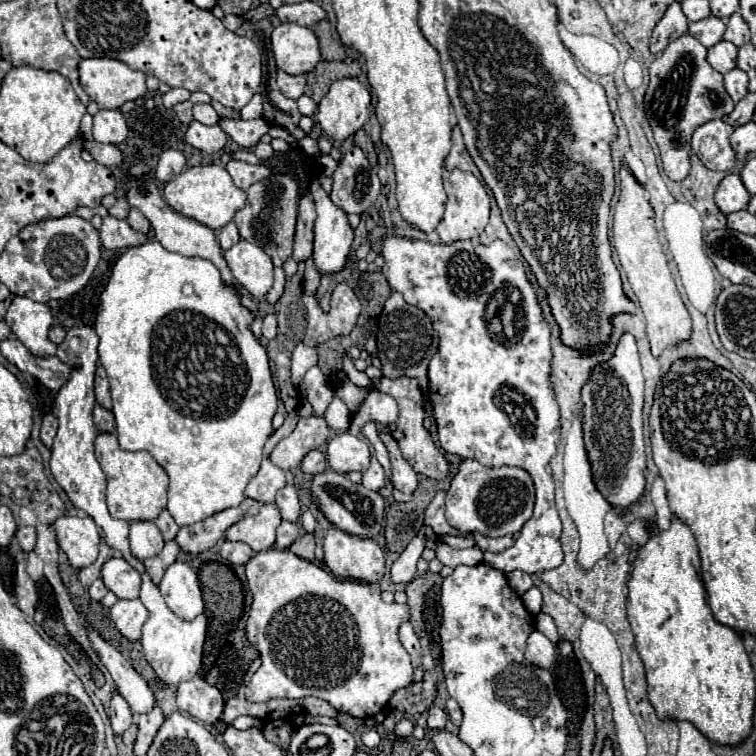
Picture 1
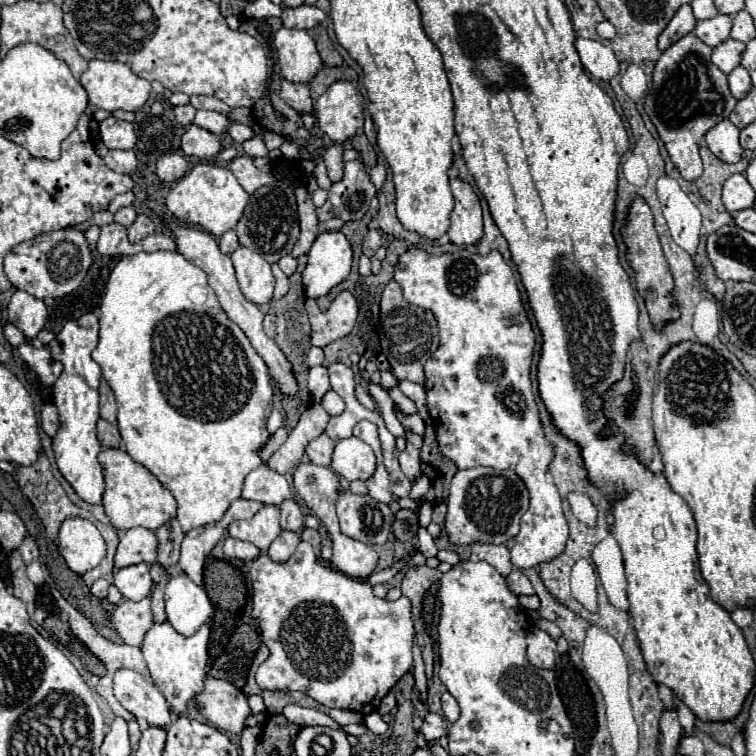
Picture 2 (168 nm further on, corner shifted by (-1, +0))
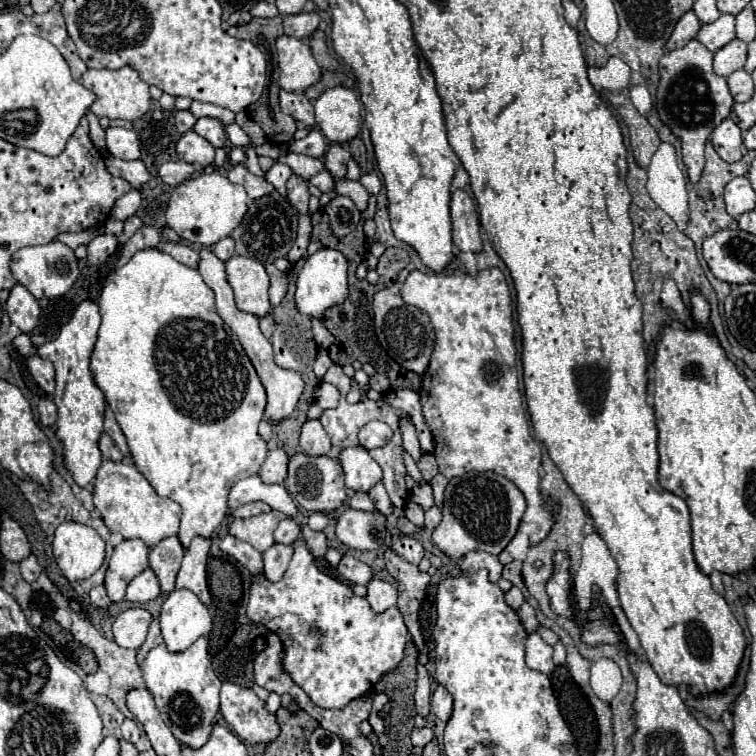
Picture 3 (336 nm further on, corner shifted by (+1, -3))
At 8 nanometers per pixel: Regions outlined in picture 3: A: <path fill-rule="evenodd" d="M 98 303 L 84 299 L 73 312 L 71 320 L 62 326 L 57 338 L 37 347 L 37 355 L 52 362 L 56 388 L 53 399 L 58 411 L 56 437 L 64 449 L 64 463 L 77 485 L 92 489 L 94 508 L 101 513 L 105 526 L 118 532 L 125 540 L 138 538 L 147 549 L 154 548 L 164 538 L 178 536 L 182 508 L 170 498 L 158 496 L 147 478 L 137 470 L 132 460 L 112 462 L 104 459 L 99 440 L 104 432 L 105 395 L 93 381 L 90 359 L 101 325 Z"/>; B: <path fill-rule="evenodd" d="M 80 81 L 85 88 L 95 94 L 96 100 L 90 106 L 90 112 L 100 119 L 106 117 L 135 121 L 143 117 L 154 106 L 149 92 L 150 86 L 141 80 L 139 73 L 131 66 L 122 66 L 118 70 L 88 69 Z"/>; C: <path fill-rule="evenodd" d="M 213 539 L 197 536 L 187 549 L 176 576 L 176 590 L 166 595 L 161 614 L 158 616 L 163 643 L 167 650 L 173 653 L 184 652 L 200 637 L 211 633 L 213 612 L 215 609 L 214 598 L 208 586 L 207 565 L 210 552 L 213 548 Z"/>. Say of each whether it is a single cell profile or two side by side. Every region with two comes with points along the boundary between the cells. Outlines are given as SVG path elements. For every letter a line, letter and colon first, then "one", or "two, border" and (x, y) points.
A: two, border (103, 458), (96, 470), (94, 480), (90, 485), (91, 487)
B: one
C: two, border (176, 589), (190, 589), (211, 610)

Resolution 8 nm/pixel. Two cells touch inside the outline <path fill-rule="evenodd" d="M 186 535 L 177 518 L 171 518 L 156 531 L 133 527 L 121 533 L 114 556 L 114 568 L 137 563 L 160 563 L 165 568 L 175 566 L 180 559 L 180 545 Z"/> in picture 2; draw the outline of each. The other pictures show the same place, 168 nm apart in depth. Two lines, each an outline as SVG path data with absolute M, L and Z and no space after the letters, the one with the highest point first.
M171 518L156 529L155 534L158 539L158 556L156 563L165 568L175 566L180 559L180 545L186 535L183 532L177 518Z
M133 527L121 533L114 556L114 568L128 567L137 563L152 564L157 561L158 539L155 531L145 527Z

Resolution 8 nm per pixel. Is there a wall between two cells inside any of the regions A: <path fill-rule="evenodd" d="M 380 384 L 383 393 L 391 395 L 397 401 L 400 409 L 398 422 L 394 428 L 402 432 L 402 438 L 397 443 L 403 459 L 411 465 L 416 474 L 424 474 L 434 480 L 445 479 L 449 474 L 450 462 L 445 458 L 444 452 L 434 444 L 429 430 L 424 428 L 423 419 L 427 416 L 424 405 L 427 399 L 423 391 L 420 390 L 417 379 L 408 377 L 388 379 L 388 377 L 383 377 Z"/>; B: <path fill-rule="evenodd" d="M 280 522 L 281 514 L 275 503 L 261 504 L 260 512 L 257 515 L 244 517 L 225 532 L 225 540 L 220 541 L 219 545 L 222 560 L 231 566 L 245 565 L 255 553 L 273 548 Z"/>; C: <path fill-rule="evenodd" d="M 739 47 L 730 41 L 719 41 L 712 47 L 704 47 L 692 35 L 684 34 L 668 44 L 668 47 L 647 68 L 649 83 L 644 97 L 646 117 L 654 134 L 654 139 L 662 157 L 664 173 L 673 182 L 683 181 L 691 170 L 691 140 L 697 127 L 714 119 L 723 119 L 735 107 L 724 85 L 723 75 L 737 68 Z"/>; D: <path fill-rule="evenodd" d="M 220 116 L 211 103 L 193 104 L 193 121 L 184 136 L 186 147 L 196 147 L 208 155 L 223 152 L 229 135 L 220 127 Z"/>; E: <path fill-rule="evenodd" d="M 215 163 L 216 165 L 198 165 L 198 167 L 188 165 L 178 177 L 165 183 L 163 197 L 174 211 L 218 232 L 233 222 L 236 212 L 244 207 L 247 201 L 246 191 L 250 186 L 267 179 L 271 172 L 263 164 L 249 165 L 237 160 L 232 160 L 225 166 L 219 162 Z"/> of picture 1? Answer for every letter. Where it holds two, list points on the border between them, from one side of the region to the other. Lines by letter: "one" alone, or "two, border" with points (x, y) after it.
A: one
B: two, border (225, 540), (243, 541), (255, 552)
C: two, border (708, 48), (706, 53), (707, 62), (722, 75)
D: two, border (193, 120), (198, 120), (204, 124), (218, 124)
E: two, border (225, 166), (224, 168), (232, 181), (245, 192)

